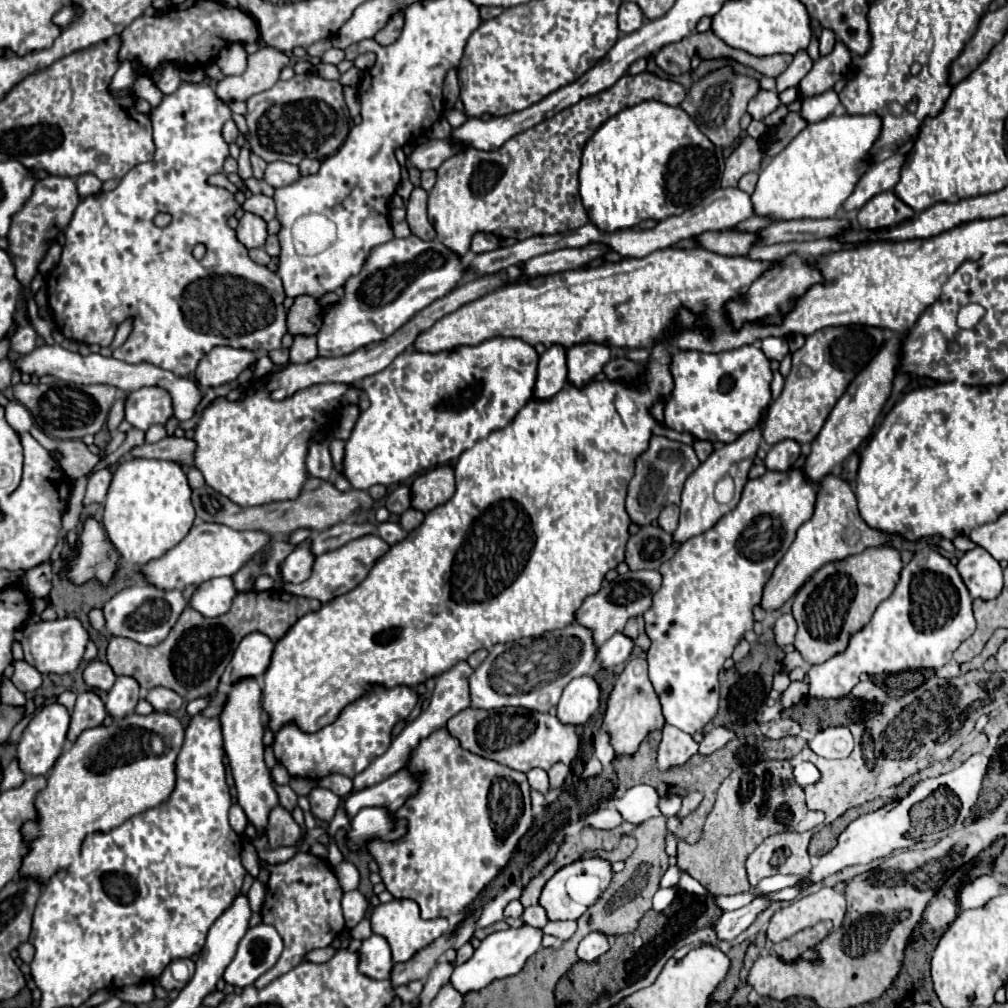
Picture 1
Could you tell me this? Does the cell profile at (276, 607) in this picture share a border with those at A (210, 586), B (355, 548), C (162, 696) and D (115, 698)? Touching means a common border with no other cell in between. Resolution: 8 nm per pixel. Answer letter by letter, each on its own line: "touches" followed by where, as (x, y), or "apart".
A: touches (220, 614)
B: touches (303, 596)
C: touches (167, 688)
D: touches (133, 678)

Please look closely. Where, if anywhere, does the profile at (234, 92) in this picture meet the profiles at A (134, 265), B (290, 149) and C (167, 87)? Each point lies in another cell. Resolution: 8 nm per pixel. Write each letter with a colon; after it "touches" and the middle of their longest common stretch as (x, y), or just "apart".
A: touches (220, 96)
B: touches (262, 90)
C: apart

